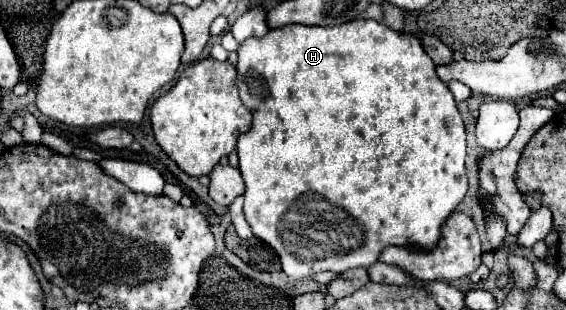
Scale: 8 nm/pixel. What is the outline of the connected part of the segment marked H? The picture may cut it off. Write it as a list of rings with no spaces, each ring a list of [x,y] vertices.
[[[372,19],[350,21],[344,25],[322,27],[290,24],[282,29],[270,29],[264,37],[252,37],[238,49],[238,89],[246,107],[254,113],[254,125],[238,141],[240,173],[246,183],[244,215],[254,235],[266,241],[280,257],[282,271],[292,279],[306,279],[318,271],[342,273],[352,267],[370,267],[378,261],[384,247],[414,247],[432,251],[440,237],[442,225],[456,211],[468,191],[466,177],[466,135],[464,123],[456,109],[454,97],[444,81],[436,75],[436,65],[426,55],[418,37],[386,29]]]

